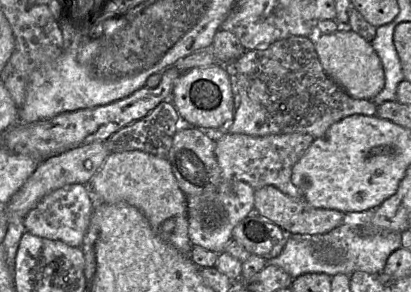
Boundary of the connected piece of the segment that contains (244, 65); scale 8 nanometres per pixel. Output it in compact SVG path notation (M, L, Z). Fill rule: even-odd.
M291 36L266 48L246 51L235 62L226 65L251 100L259 103L280 127L283 134L308 134L322 137L334 123L352 115L376 115L372 100L349 96L324 71L312 37Z

